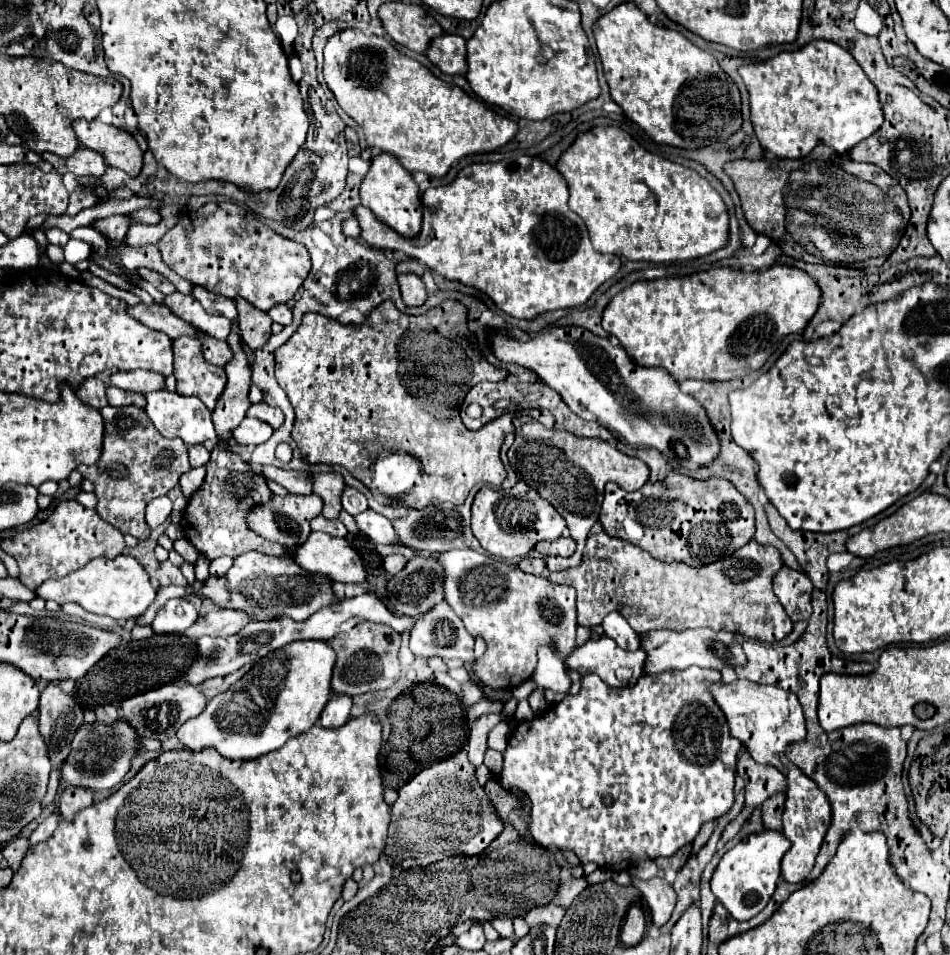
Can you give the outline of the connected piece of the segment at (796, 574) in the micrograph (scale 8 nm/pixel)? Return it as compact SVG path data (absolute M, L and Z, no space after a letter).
M782 567L774 575L774 593L780 599L782 607L786 609L792 621L808 619L812 613L810 593L812 583L802 571L794 571L790 567Z

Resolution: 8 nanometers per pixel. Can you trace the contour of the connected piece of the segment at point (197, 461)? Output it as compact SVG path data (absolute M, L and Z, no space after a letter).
M192 445L188 449L188 453L190 453L190 465L192 467L204 467L210 459L210 453L204 449L204 445Z

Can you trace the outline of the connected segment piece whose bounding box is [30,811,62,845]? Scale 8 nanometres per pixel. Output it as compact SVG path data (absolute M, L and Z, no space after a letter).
M54 811L48 819L44 819L44 821L36 827L36 831L30 835L30 843L36 845L36 843L40 843L40 841L46 841L46 839L56 831L60 819L62 819L62 815L60 815L58 811Z

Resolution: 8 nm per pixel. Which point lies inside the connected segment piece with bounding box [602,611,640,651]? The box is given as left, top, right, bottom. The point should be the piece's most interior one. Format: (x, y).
(615, 626)

